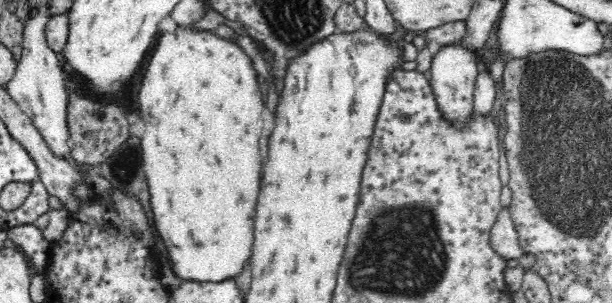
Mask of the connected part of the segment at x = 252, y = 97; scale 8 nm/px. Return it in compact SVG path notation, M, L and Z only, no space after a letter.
M192 24L178 26L174 33L163 32L156 41L152 58L140 87L140 105L146 119L143 136L141 138L143 151L143 167L146 173L150 191L150 211L154 213L156 230L162 236L162 244L166 245L170 254L172 271L182 280L196 280L199 282L217 282L224 278L234 277L242 271L244 261L250 257L252 241L254 241L254 217L256 217L256 197L260 191L260 169L262 169L262 155L260 155L260 131L262 131L262 111L264 99L258 84L258 73L252 65L252 59L244 53L244 49L234 39L218 37L212 31L196 29Z

